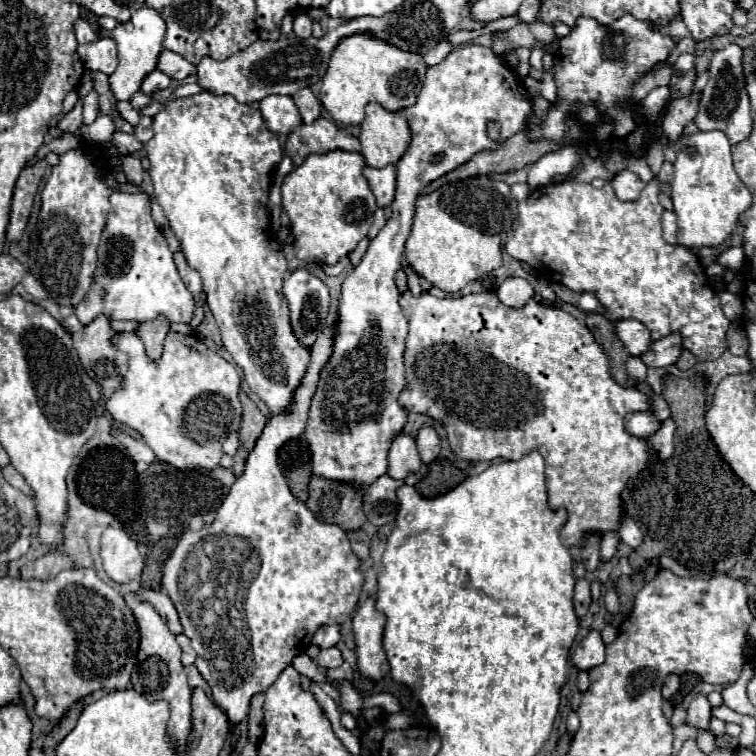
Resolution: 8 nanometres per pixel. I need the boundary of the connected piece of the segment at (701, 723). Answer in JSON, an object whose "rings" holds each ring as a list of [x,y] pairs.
{"rings":[[[697,696],[687,708],[687,724],[701,730],[709,730],[709,720],[711,720],[711,704],[707,702],[705,696]]]}

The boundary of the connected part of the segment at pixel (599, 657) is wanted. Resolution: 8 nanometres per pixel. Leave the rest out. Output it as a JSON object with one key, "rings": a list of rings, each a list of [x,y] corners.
{"rings":[[[591,630],[581,644],[575,648],[573,652],[573,664],[577,670],[585,670],[589,672],[591,668],[599,666],[601,662],[605,662],[605,644],[601,640],[601,634]]]}

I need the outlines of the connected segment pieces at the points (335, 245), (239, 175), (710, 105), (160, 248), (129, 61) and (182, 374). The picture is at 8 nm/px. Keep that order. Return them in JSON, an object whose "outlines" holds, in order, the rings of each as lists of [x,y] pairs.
{"outlines":[[[[333,150],[327,154],[311,154],[307,160],[295,168],[281,186],[283,194],[283,208],[291,218],[291,230],[295,234],[295,252],[301,260],[317,262],[317,264],[337,264],[341,256],[347,256],[357,248],[357,244],[367,236],[369,226],[373,224],[373,216],[377,210],[375,196],[367,186],[367,180],[363,176],[365,158],[357,152],[345,152],[345,150]]],[[[203,92],[203,94],[195,94],[195,96],[189,96],[189,98],[177,98],[177,100],[171,100],[167,104],[167,108],[163,112],[159,112],[157,116],[153,116],[153,132],[155,136],[145,144],[145,150],[147,150],[147,158],[151,162],[151,178],[153,178],[153,186],[155,186],[155,198],[159,202],[159,206],[163,208],[179,244],[181,244],[181,250],[189,262],[189,266],[193,270],[197,270],[201,274],[201,280],[203,280],[203,292],[207,294],[207,306],[209,310],[213,312],[215,320],[217,320],[217,326],[221,330],[221,340],[223,340],[223,346],[225,350],[233,356],[235,364],[239,368],[243,368],[245,372],[245,382],[249,384],[249,388],[269,406],[271,414],[277,414],[277,412],[285,412],[289,410],[291,402],[293,402],[293,394],[295,390],[301,386],[301,380],[307,372],[307,364],[309,364],[309,358],[311,358],[311,348],[305,346],[295,334],[293,334],[293,328],[291,328],[291,320],[289,320],[289,306],[287,306],[287,300],[281,292],[281,286],[283,286],[283,278],[287,274],[287,260],[283,256],[283,250],[281,250],[281,244],[273,238],[275,232],[271,228],[271,220],[269,220],[269,210],[267,210],[267,200],[269,200],[269,188],[271,188],[271,178],[273,178],[273,172],[277,168],[277,164],[281,162],[283,158],[283,152],[281,152],[281,144],[277,140],[277,136],[265,126],[263,122],[263,116],[259,110],[251,108],[249,104],[241,104],[237,102],[233,96],[215,96],[215,94],[209,94],[209,92]]],[[[729,44],[727,48],[715,52],[709,64],[709,82],[699,100],[699,112],[695,116],[695,124],[699,130],[723,130],[733,144],[745,140],[753,132],[753,118],[749,108],[749,96],[745,90],[745,76],[741,66],[743,50],[737,44]]],[[[115,192],[111,198],[111,212],[107,226],[99,242],[99,262],[93,290],[75,308],[77,318],[83,326],[91,324],[99,314],[109,314],[111,318],[145,322],[159,314],[167,316],[171,322],[189,322],[193,316],[193,296],[185,288],[173,252],[165,236],[159,232],[151,218],[147,194],[125,194]]],[[[141,6],[137,12],[133,12],[133,16],[127,22],[119,24],[109,36],[117,42],[117,50],[119,50],[119,68],[109,76],[109,84],[117,100],[129,100],[141,88],[145,76],[157,68],[159,54],[163,52],[165,20],[157,10],[149,6]]],[[[121,332],[115,338],[115,346],[129,356],[129,372],[125,376],[125,386],[117,394],[111,394],[107,400],[107,410],[111,412],[111,416],[143,436],[145,444],[155,452],[157,464],[169,464],[179,470],[215,470],[223,456],[221,438],[227,438],[229,424],[233,422],[233,410],[229,404],[241,404],[239,374],[235,366],[211,352],[201,340],[191,334],[171,332],[165,340],[163,356],[157,362],[149,362],[145,346],[135,334]]]]}

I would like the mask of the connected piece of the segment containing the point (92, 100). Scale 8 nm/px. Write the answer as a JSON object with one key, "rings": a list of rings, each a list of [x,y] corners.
{"rings":[[[92,90],[83,98],[83,124],[92,124],[99,115],[98,94]]]}

